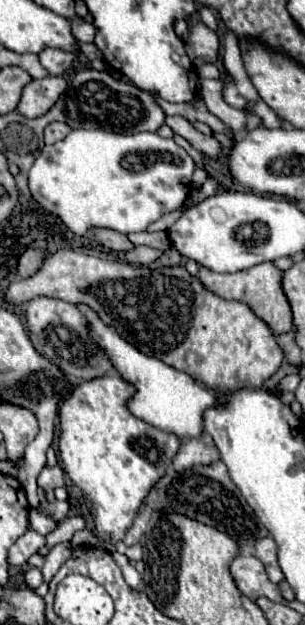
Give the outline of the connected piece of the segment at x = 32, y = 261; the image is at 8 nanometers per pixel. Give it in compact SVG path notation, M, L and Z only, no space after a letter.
M27 249L25 253L21 253L17 259L17 275L31 277L39 269L41 257L43 257L43 251L39 251L39 249Z

